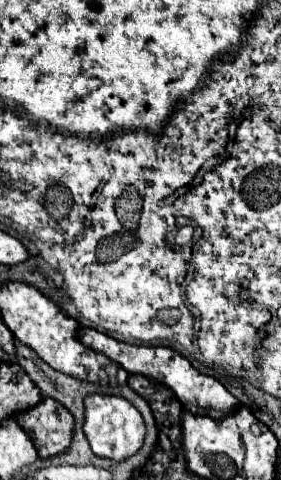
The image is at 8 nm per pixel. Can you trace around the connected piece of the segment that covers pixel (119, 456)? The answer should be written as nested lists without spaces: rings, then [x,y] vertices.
[[[86,395],[84,399],[84,435],[92,447],[92,451],[98,457],[114,459],[114,461],[124,461],[130,455],[134,455],[142,447],[144,439],[144,421],[140,411],[128,403],[124,397],[118,395]]]

